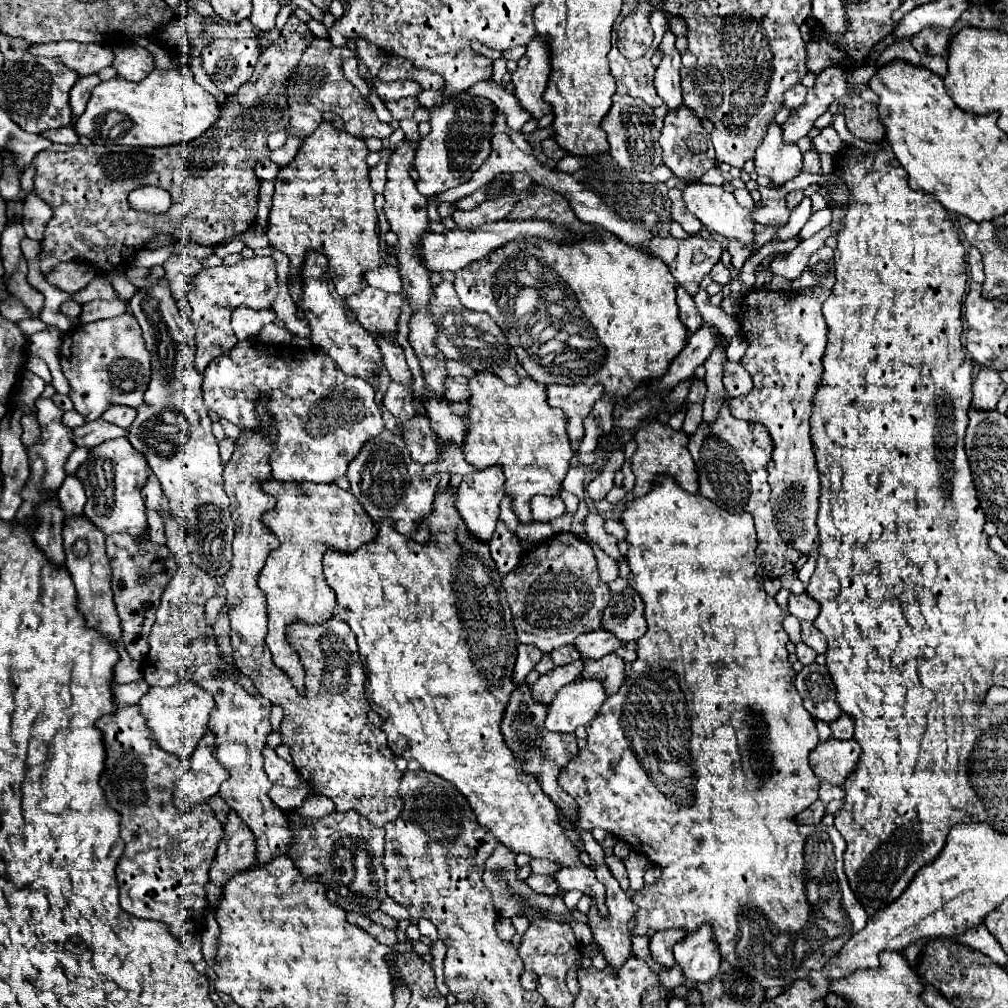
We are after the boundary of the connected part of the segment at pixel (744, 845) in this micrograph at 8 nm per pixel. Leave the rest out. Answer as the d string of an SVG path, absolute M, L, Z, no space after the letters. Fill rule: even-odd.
M671 476L657 478L651 492L643 498L635 498L627 504L627 510L623 512L623 526L627 528L627 542L631 542L627 552L627 562L631 568L631 574L627 578L627 584L635 588L645 604L645 620L647 620L647 632L643 638L637 640L637 660L633 662L633 674L625 678L623 686L617 694L609 696L603 706L601 714L589 722L587 728L587 746L579 750L577 758L573 758L559 774L559 786L577 802L577 822L571 824L565 814L559 812L559 822L563 830L591 830L591 828L603 828L605 832L611 832L613 836L625 840L631 844L631 848L645 854L651 862L661 866L661 876L655 884L643 886L639 892L631 896L631 900L639 906L635 914L635 926L631 930L633 936L647 934L649 928L655 932L661 930L677 930L683 928L687 934L695 932L697 926L709 924L713 928L713 940L719 946L721 958L729 962L731 966L747 972L753 976L753 980L761 982L763 988L773 986L789 986L799 978L807 978L811 970L821 970L829 958L833 958L839 948L849 940L849 934L859 932L867 922L867 912L863 904L857 900L853 890L847 884L847 898L841 894L841 924L829 922L823 918L823 922L811 922L815 918L813 904L807 898L807 884L819 882L821 886L827 884L823 878L829 878L835 868L843 868L843 852L845 852L845 840L841 834L813 834L811 828L799 826L795 822L795 816L803 812L807 806L811 806L819 798L819 778L813 774L809 766L809 754L813 746L819 744L819 734L815 728L815 722L811 714L803 708L801 696L797 694L797 688L793 686L795 670L787 660L785 644L789 642L787 632L783 630L783 618L785 614L777 606L775 598L767 596L767 592L761 588L761 584L755 578L755 570L759 568L759 558L755 554L757 540L755 540L755 528L753 518L745 514L729 514L723 508L715 506L711 500L701 498L701 494L689 494L685 492ZM753 910L753 918L741 920L743 912Z

